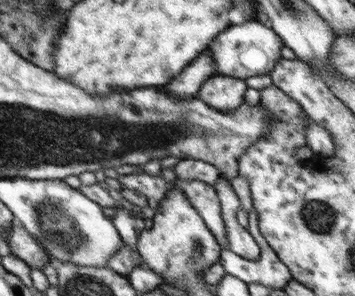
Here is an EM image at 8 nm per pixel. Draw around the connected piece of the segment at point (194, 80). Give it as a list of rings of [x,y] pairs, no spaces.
[[[205,52],[203,56],[198,56],[190,66],[181,72],[175,79],[161,87],[167,93],[171,93],[177,99],[187,99],[187,97],[197,97],[201,85],[215,75],[215,59],[211,53]]]

